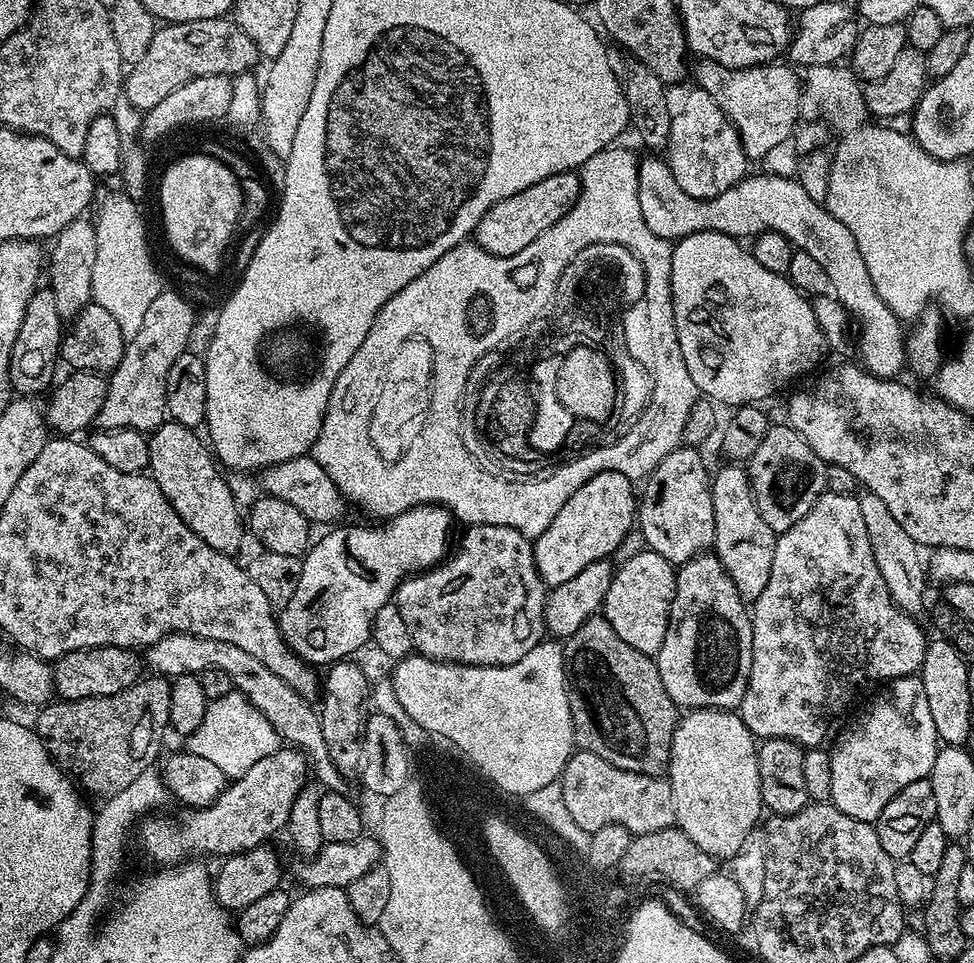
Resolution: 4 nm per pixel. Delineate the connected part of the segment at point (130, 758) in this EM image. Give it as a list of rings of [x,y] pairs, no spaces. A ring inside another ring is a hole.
[[[148,674],[137,684],[118,694],[91,696],[81,700],[57,699],[55,702],[43,705],[37,711],[40,713],[36,716],[34,731],[52,756],[53,764],[71,777],[85,793],[93,792],[94,795],[100,796],[99,798],[116,796],[122,790],[126,790],[126,786],[130,786],[130,782],[134,782],[134,778],[138,778],[141,772],[153,767],[152,763],[160,752],[160,739],[163,738],[164,731],[167,733],[170,728],[168,719],[170,718],[171,689],[172,685],[165,677]],[[151,712],[152,733],[145,740],[140,740],[140,727]]]

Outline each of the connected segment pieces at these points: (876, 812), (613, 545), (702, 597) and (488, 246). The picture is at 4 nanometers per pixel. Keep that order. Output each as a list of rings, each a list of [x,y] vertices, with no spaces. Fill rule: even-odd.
[[[919,675],[903,676],[897,680],[891,681],[888,697],[881,702],[877,708],[872,708],[865,714],[861,720],[856,720],[840,737],[836,740],[836,745],[831,745],[832,753],[832,769],[834,770],[834,779],[830,782],[830,790],[832,791],[832,799],[830,803],[838,810],[842,810],[842,814],[850,814],[850,818],[858,818],[867,824],[873,823],[882,814],[882,810],[886,810],[886,802],[890,802],[890,798],[894,798],[894,794],[898,794],[898,790],[902,790],[905,786],[910,786],[910,782],[918,782],[919,780],[927,780],[932,775],[932,767],[934,766],[934,758],[938,751],[938,741],[936,739],[936,731],[934,730],[934,718],[930,715],[930,705],[926,702],[926,690],[922,686]]]
[[[599,472],[594,474],[594,478],[578,486],[574,494],[570,494],[566,506],[562,506],[562,510],[554,514],[554,522],[550,522],[550,526],[546,526],[546,530],[542,530],[542,534],[535,537],[532,546],[536,569],[545,585],[555,586],[567,582],[569,578],[574,578],[574,574],[586,570],[590,562],[607,560],[618,550],[618,546],[626,538],[626,534],[633,531],[638,520],[638,492],[632,488],[635,488],[634,482],[626,478],[626,474]]]
[[[701,554],[679,565],[676,589],[670,598],[669,608],[668,629],[662,646],[654,653],[666,694],[670,694],[674,703],[684,710],[739,709],[746,694],[746,682],[750,678],[752,665],[752,617],[749,605],[738,594],[734,582],[716,555]]]
[[[575,171],[549,172],[546,178],[532,181],[530,186],[526,186],[526,190],[510,194],[510,198],[502,198],[502,202],[490,206],[490,210],[486,210],[486,214],[482,214],[478,222],[474,242],[479,248],[486,250],[486,254],[518,254],[526,250],[526,246],[530,246],[530,242],[534,242],[538,234],[546,234],[546,230],[554,226],[554,222],[563,218],[576,205],[579,196],[580,177]]]

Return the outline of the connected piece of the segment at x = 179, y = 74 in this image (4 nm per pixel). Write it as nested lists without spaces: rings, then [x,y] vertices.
[[[219,16],[181,24],[165,23],[157,27],[154,38],[150,38],[150,46],[143,58],[127,69],[122,96],[139,110],[147,110],[158,106],[166,94],[194,78],[235,78],[254,69],[256,60],[260,59],[258,46],[254,46],[252,39],[236,25],[235,19]]]

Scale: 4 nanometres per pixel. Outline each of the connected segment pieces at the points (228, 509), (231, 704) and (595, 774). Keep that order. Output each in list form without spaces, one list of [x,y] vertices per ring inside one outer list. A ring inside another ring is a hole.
[[[175,422],[161,424],[148,436],[147,471],[152,480],[158,482],[162,494],[166,494],[170,506],[174,506],[178,518],[182,518],[182,522],[186,522],[186,526],[190,526],[190,530],[194,530],[194,534],[198,534],[198,538],[206,542],[206,546],[235,557],[236,551],[244,544],[244,536],[246,540],[246,524],[242,519],[242,508],[240,512],[235,498],[232,497],[231,486],[224,481],[225,473],[218,467],[217,457],[210,451],[209,445],[203,439],[200,441],[196,435],[198,435],[197,429],[187,428]]]
[[[233,690],[209,703],[202,724],[187,737],[186,744],[191,752],[214,762],[218,770],[235,778],[250,770],[254,762],[274,754],[282,741],[270,721],[241,692]]]
[[[576,750],[566,762],[558,783],[562,798],[566,798],[566,810],[589,834],[607,824],[617,824],[626,826],[635,835],[645,836],[647,832],[670,828],[676,823],[672,781],[664,776],[622,770],[606,762],[606,758],[598,758],[598,754]]]

